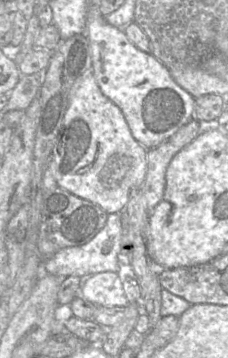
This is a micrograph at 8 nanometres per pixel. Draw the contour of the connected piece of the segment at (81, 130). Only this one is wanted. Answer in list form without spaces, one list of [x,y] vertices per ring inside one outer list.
[[[91,70],[73,85],[61,131],[51,156],[53,175],[59,187],[100,206],[107,214],[125,211],[132,189],[141,187],[147,173],[147,149],[131,134],[122,111],[101,92]]]

